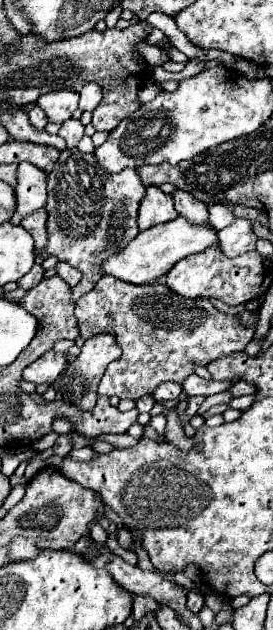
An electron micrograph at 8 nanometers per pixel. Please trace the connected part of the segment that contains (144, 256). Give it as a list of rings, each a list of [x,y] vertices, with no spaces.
[[[178,217],[170,223],[162,223],[152,229],[140,231],[138,237],[134,241],[130,241],[130,245],[126,245],[126,249],[110,255],[100,265],[100,269],[104,275],[112,275],[120,281],[134,283],[134,285],[146,285],[146,283],[158,281],[162,275],[166,275],[174,267],[174,263],[184,259],[186,255],[204,251],[206,247],[218,247],[218,245],[220,245],[218,233],[212,227],[198,227],[198,225],[192,225],[186,219]]]

